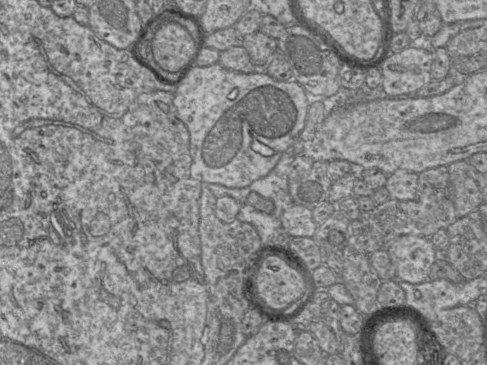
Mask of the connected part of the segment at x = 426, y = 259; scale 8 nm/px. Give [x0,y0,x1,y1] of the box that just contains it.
[385,236,440,284]

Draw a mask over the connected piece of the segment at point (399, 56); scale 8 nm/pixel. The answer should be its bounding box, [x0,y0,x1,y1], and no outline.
[379,45,433,97]

